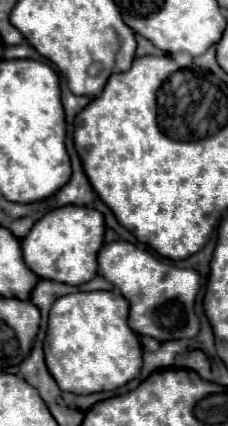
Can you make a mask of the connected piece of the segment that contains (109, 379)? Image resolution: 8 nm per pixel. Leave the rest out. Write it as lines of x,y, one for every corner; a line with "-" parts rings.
117,291
71,293
59,297
49,311
45,363
63,391
89,395
113,391
139,375
141,343
127,325
129,301

